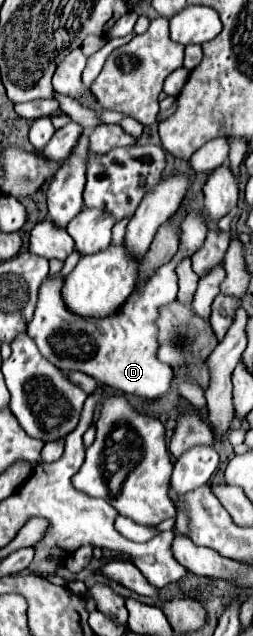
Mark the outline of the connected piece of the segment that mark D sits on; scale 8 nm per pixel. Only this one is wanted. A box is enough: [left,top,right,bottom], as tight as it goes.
[28,211,208,401]

